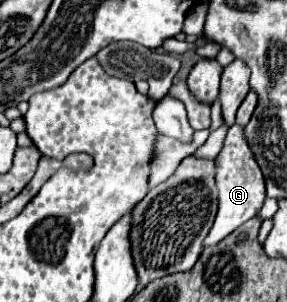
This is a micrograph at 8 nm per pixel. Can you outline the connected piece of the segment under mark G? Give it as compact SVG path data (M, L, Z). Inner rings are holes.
M234 124L224 140L224 146L220 150L220 154L216 156L216 188L218 188L218 212L216 212L216 220L208 232L208 236L204 238L204 248L208 246L216 246L220 240L224 240L228 234L232 234L238 226L242 226L244 222L248 222L250 218L254 218L254 214L258 212L258 208L262 206L264 198L266 198L266 190L264 190L264 176L246 144L244 138L244 128Z

